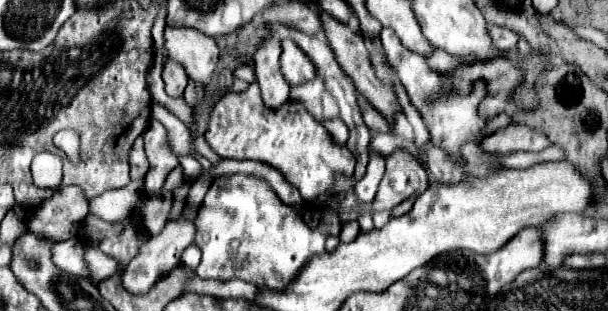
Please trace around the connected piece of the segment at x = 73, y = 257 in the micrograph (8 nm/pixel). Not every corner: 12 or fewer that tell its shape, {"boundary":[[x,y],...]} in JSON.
{"boundary":[[77,238],[53,246],[53,264],[67,274],[91,278]]}

